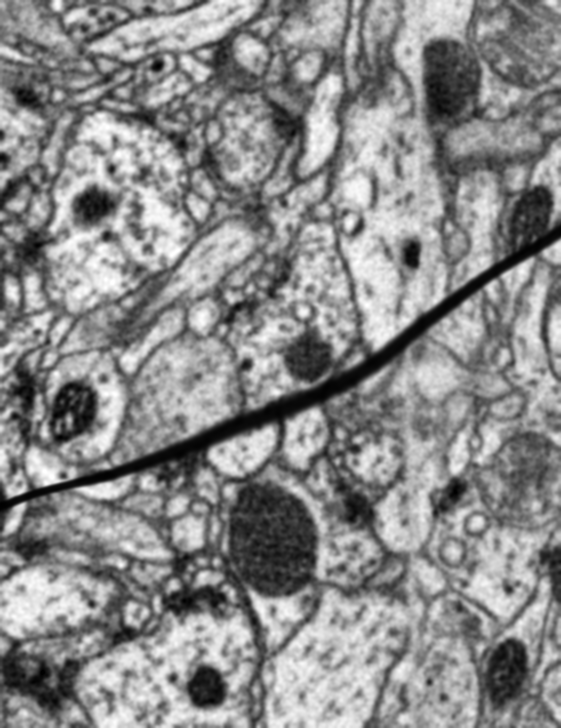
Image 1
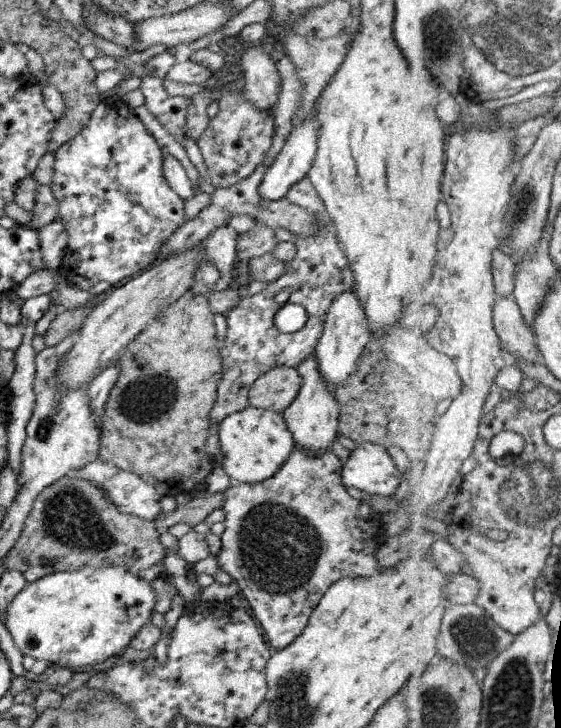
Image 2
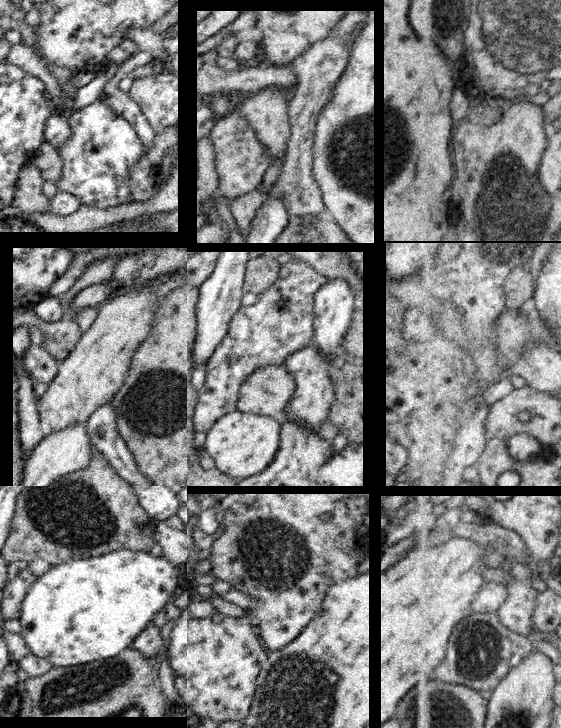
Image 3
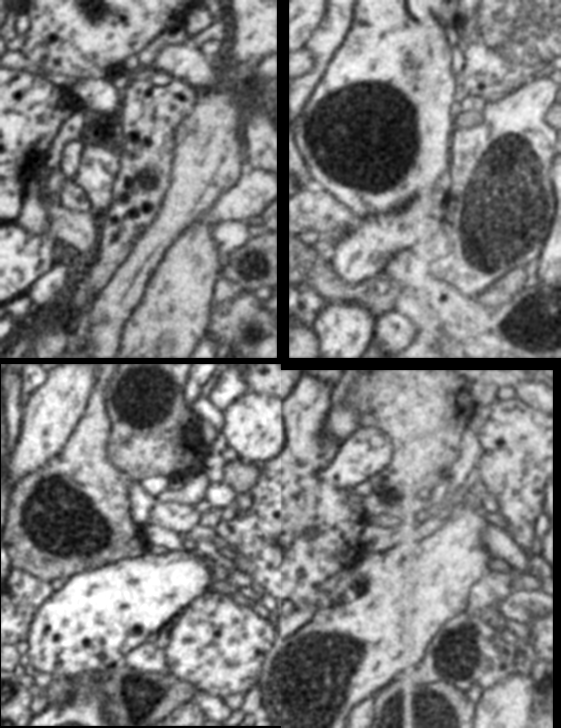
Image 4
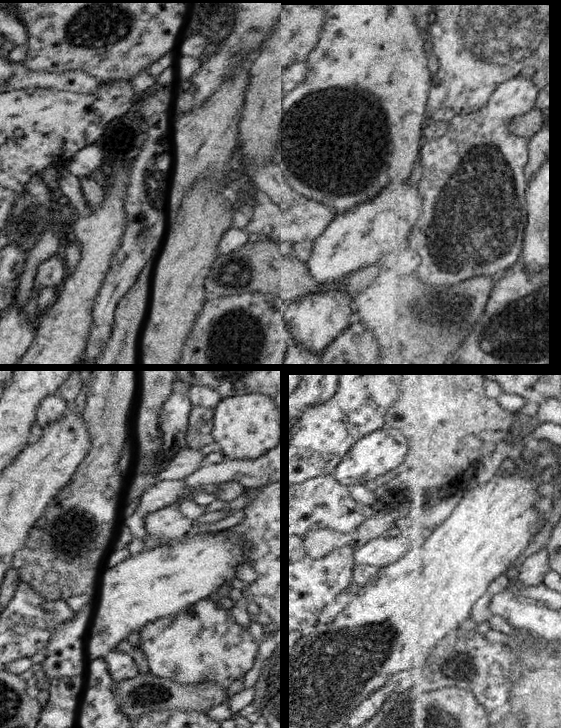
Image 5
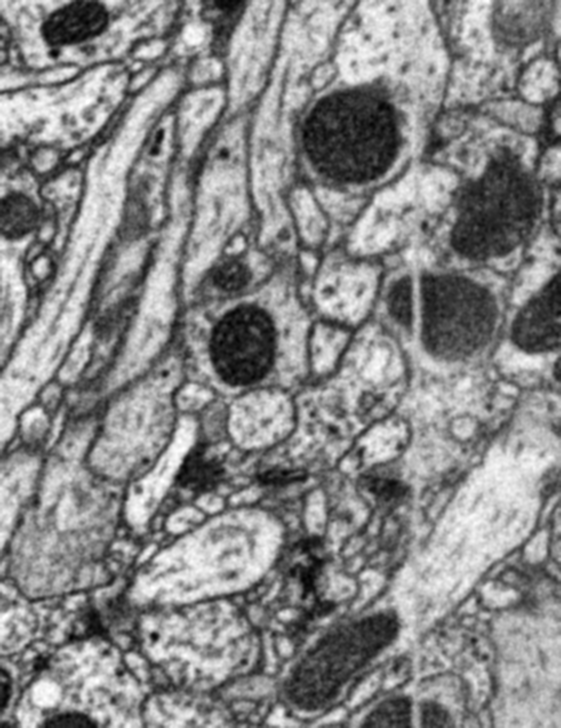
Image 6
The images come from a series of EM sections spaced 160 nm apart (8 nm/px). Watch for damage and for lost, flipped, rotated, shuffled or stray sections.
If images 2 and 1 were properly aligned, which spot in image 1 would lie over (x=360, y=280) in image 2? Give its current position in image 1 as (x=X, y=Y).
(x=369, y=297)

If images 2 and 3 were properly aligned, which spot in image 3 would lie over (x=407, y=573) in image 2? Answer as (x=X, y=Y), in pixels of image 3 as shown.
(x=413, y=583)

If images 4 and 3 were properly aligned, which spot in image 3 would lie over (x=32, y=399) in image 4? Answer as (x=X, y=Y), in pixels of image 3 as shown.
(x=43, y=407)

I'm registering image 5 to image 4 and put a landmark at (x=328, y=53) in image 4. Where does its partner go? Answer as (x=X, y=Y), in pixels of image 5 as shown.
(x=300, y=63)

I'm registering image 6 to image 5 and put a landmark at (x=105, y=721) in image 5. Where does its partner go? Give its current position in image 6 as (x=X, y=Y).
(x=120, y=717)

